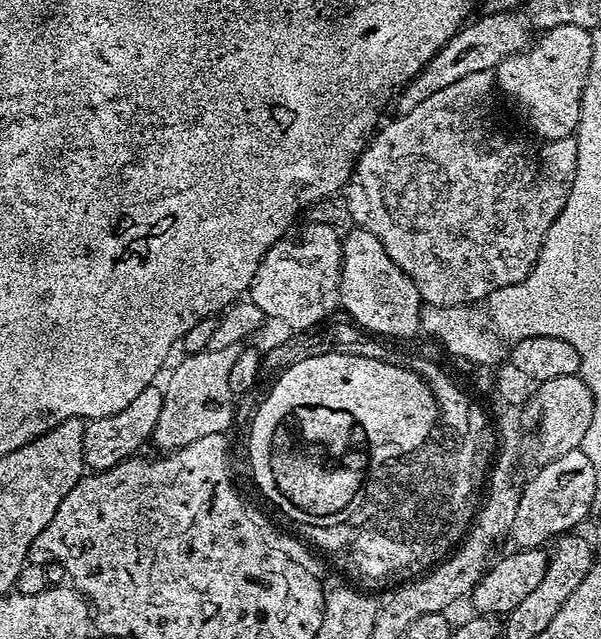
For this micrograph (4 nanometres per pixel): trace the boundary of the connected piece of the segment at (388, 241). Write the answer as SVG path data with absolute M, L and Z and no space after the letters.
M490 70L485 72L473 72L469 76L461 76L461 80L456 80L453 84L449 84L449 88L441 88L441 92L433 92L433 96L428 96L426 100L421 100L421 104L417 104L417 108L413 108L413 112L405 112L395 116L395 119L386 126L380 125L376 129L373 137L368 141L367 147L363 149L363 154L360 156L358 162L355 163L355 170L351 173L351 179L347 181L345 187L345 195L347 194L347 210L351 213L351 218L356 227L361 230L368 230L373 232L373 236L377 236L377 240L381 240L381 244L385 248L385 252L389 252L389 256L393 260L393 264L397 264L397 268L401 268L401 272L405 272L415 282L415 287L419 293L420 299L429 304L439 306L466 306L468 304L482 303L490 294L497 292L501 288L505 288L509 284L517 284L521 280L525 280L525 276L529 276L529 272L533 268L533 264L539 259L541 252L541 244L545 240L545 236L549 232L549 228L557 220L557 216L561 212L561 208L565 208L565 200L571 191L573 184L573 176L577 168L577 144L574 137L562 138L556 142L544 141L540 144L538 141L530 140L526 142L523 138L514 138L511 134L506 134L505 131L499 127L499 122L495 119L495 94L497 95L497 87L495 84L494 73Z

